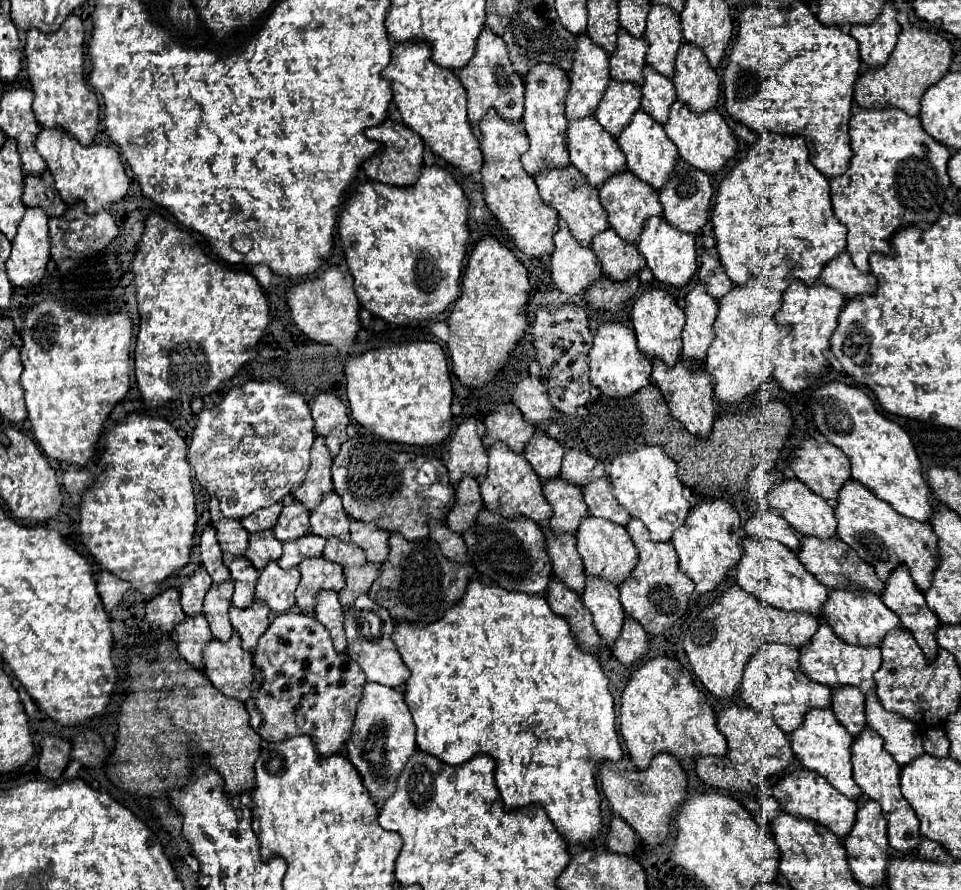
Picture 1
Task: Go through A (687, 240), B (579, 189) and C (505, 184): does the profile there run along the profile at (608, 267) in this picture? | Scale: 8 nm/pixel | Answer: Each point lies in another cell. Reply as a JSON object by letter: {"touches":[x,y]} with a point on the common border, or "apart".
{"A":{"touches":[641,254]},"B":{"touches":[595,234]},"C":"apart"}

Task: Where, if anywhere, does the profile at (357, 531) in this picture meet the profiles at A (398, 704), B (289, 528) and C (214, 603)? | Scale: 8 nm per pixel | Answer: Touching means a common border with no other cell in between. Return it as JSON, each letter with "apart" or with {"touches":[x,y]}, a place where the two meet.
{"A":"apart","B":"apart","C":"apart"}

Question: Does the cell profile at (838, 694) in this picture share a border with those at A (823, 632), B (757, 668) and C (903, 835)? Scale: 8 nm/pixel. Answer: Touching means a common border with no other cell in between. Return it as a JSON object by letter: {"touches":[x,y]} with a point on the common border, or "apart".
{"A":{"touches":[850,684]},"B":{"touches":[830,697]},"C":{"touches":[859,732]}}

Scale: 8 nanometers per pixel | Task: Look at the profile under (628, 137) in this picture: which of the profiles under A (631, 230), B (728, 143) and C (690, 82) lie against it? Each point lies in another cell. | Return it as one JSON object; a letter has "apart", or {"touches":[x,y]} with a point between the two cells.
{"A":{"touches":[641,179]},"B":{"touches":[670,139]},"C":"apart"}

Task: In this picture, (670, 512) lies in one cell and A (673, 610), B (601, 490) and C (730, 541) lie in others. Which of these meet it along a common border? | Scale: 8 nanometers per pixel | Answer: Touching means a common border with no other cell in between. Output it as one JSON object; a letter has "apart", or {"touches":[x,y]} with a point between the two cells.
{"A":{"touches":[648,530]},"B":{"touches":[615,496]},"C":{"touches":[680,524]}}

